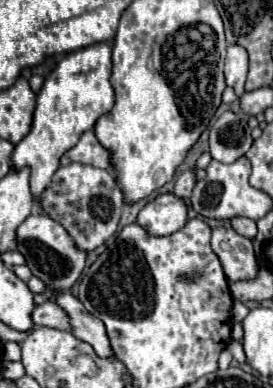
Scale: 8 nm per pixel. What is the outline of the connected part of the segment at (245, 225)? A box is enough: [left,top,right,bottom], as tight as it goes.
[230,218,256,240]

